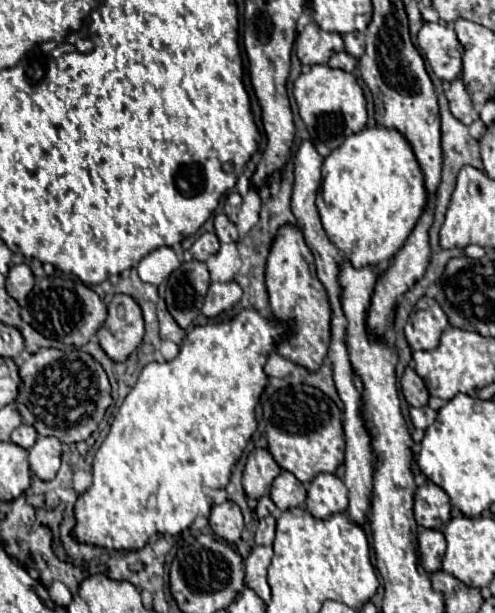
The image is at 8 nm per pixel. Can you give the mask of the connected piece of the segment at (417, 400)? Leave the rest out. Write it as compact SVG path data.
M406 367L402 379L400 379L400 385L402 385L402 393L404 393L404 399L408 401L408 405L412 407L424 407L428 405L428 389L424 385L424 381L416 375L414 369Z

